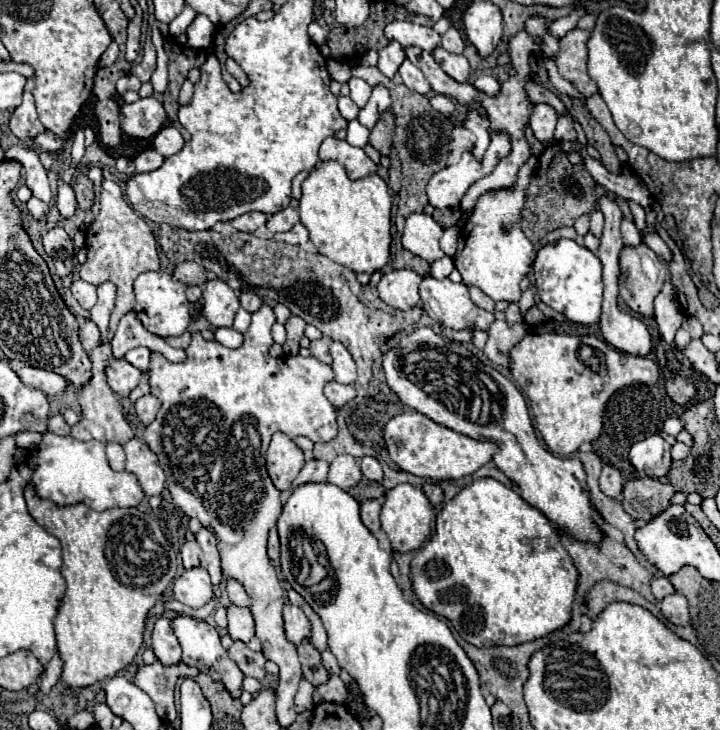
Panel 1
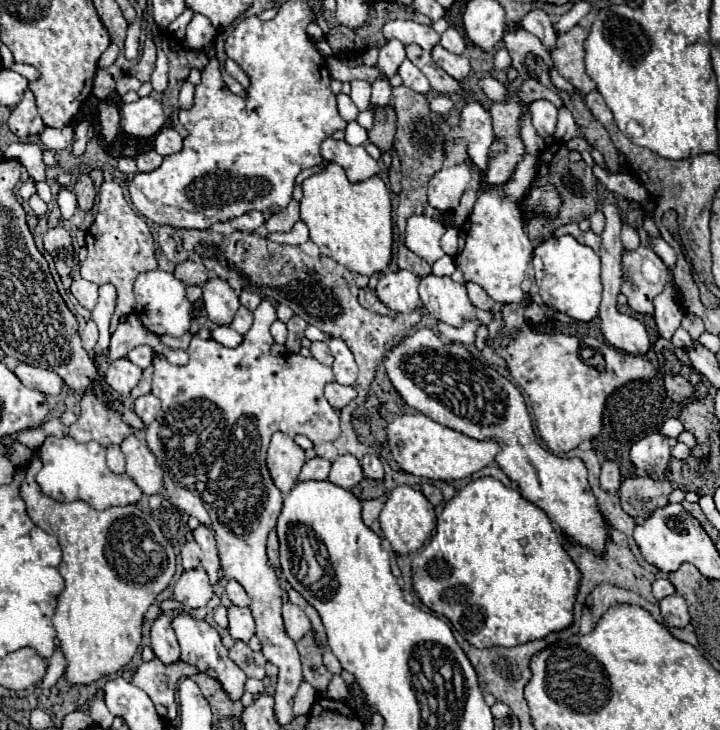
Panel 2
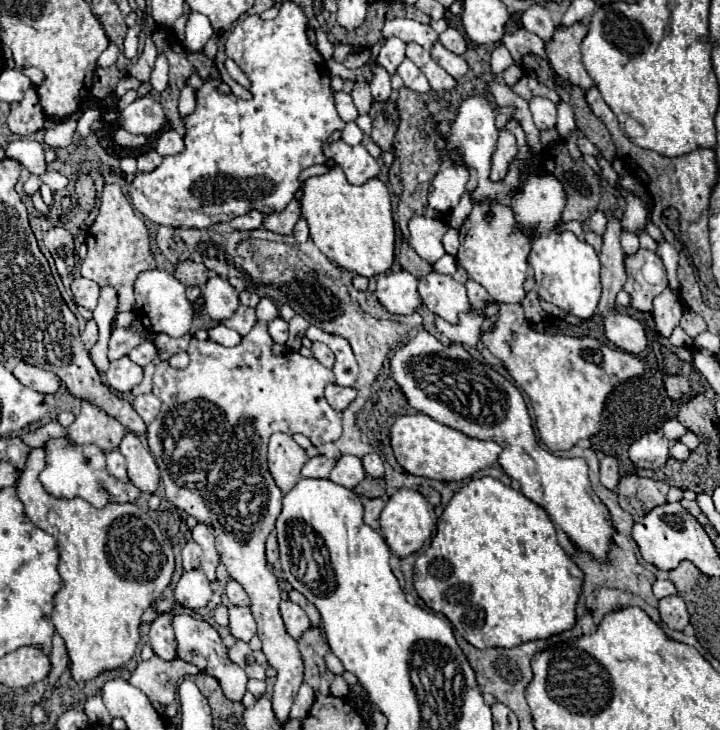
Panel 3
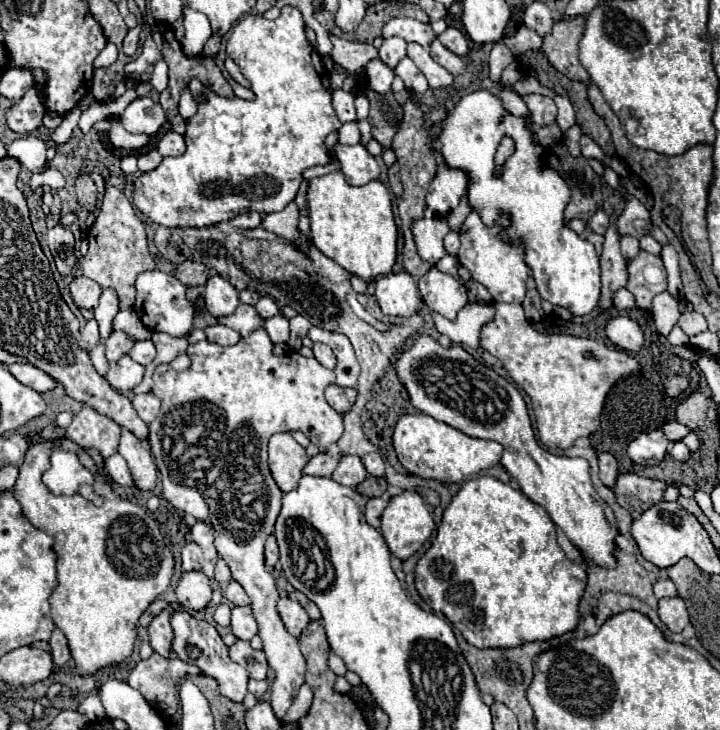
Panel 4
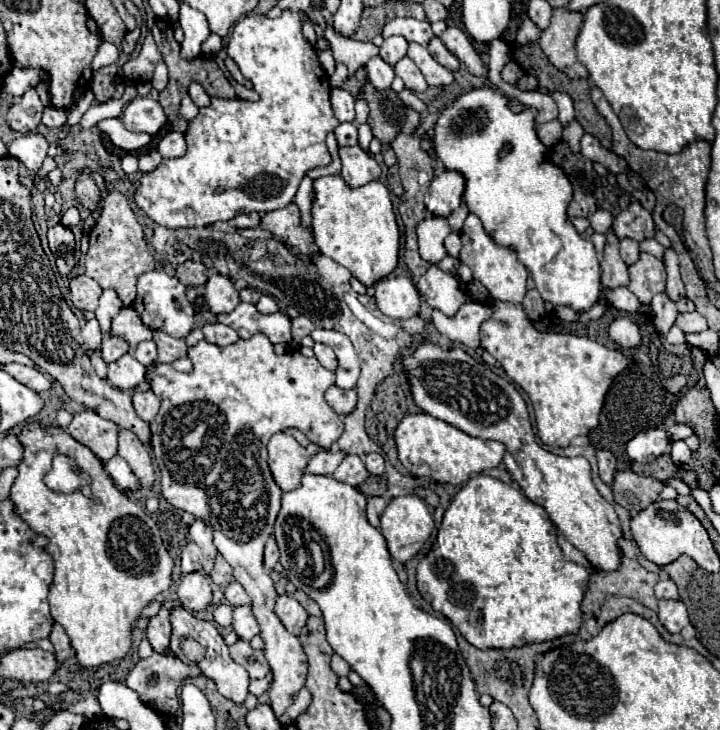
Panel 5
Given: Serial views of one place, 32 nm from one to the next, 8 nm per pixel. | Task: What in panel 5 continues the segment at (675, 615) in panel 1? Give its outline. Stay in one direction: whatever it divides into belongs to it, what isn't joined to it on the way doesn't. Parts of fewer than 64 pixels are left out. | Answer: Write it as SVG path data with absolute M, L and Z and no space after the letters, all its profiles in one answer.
M658 600L658 618L668 632L680 632L690 620L682 600Z

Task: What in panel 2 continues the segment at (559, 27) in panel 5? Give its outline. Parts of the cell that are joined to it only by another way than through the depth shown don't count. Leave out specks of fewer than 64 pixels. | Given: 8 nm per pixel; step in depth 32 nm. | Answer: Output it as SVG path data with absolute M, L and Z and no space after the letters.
M574 26L566 34L558 36L556 50L552 52L556 70L568 82L572 82L572 86L582 94L590 94L592 90L596 90L596 84L586 74L586 66L584 66L584 54L586 54L584 40L586 38L588 38L588 30Z

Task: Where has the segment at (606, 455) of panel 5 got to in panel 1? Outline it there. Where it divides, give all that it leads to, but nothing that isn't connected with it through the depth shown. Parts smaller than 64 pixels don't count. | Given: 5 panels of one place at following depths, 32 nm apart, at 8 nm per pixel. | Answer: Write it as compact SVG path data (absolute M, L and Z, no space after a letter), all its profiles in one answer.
M606 464L600 474L600 490L610 498L618 498L622 494L622 488L624 488L624 480L620 472L614 466Z

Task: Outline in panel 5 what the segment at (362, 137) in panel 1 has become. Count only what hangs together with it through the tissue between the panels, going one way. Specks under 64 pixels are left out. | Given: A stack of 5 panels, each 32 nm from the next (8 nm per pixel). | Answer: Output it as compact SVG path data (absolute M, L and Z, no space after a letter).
M344 122L336 130L338 146L356 146L358 144L358 128L354 122Z

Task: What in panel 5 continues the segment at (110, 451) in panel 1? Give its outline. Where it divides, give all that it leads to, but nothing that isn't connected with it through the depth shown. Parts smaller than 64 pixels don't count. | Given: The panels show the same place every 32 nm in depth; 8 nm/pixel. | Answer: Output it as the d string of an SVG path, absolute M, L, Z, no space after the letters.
M112 456L106 464L104 464L104 470L112 476L114 484L122 490L136 490L138 484L136 484L136 476L132 476L132 470L128 468L126 460L122 456Z

